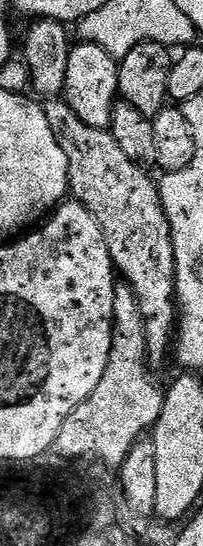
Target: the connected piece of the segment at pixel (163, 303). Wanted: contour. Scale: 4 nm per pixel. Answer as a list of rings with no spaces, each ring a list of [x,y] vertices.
[[[54,98],[45,105],[46,117],[48,118],[48,126],[52,126],[52,134],[56,134],[56,142],[60,142],[60,150],[64,150],[64,158],[68,158],[68,174],[70,175],[70,192],[73,199],[77,203],[83,204],[86,209],[92,214],[92,218],[96,218],[96,222],[100,222],[100,230],[104,230],[106,241],[108,242],[108,250],[110,257],[114,263],[115,269],[120,273],[121,279],[129,284],[130,289],[134,291],[135,296],[138,297],[138,305],[140,306],[140,314],[142,315],[142,325],[146,328],[146,358],[151,365],[157,366],[166,360],[166,355],[171,355],[172,345],[176,340],[176,321],[178,318],[178,309],[176,307],[176,297],[174,294],[174,287],[178,279],[176,278],[176,258],[174,257],[174,246],[172,244],[172,234],[168,226],[168,218],[162,209],[162,199],[158,193],[157,183],[152,179],[150,181],[151,173],[145,168],[141,168],[136,162],[132,162],[132,158],[128,158],[128,154],[124,154],[124,150],[120,147],[120,142],[116,142],[114,133],[96,126],[88,126],[88,122],[80,122],[80,118],[76,118],[74,111],[66,105],[65,99]]]

